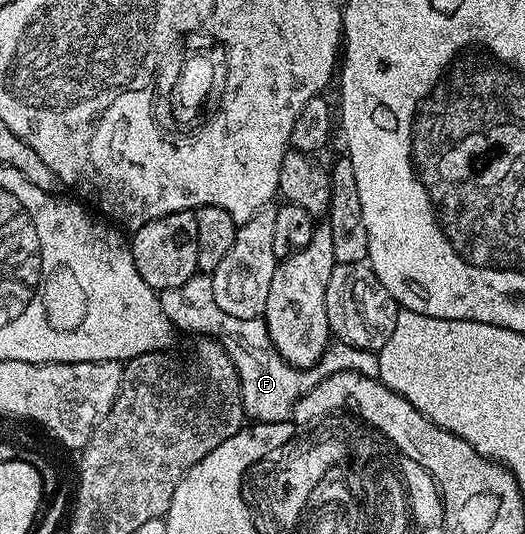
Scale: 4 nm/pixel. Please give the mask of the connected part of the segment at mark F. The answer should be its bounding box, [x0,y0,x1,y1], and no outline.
[159,274,377,423]

